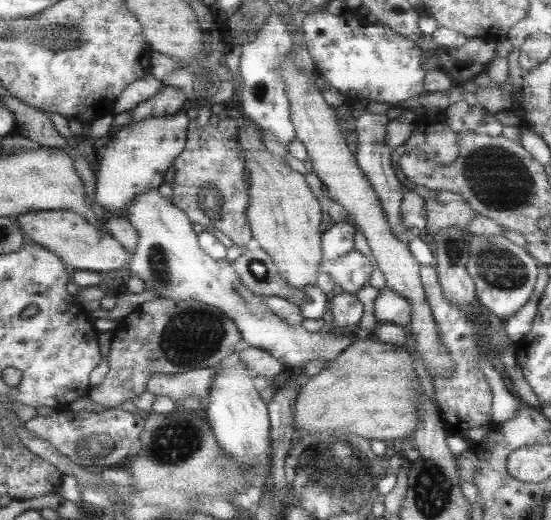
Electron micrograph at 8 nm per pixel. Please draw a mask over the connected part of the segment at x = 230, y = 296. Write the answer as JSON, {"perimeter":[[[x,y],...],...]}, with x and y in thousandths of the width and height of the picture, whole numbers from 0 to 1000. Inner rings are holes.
{"perimeter":[[[276,363],[249,375],[249,381],[236,390],[227,404],[230,421],[240,429],[250,444],[250,465],[247,467],[241,498],[234,508],[238,531],[243,531],[261,546],[261,560],[279,560],[287,575],[316,577],[316,581],[370,581],[377,588],[396,592],[399,600],[414,608],[439,642],[439,656],[428,663],[428,681],[450,669],[468,669],[490,677],[494,685],[508,692],[512,700],[526,708],[550,708],[563,694],[603,694],[613,681],[626,675],[637,660],[642,658],[639,648],[617,646],[606,642],[584,642],[575,638],[559,638],[548,627],[526,625],[515,612],[497,602],[483,585],[481,573],[450,556],[439,538],[432,533],[430,519],[425,517],[423,506],[412,502],[392,500],[379,487],[365,477],[361,467],[361,450],[352,446],[352,427],[323,394],[318,394],[307,381],[301,381],[287,369],[287,363]]]}

